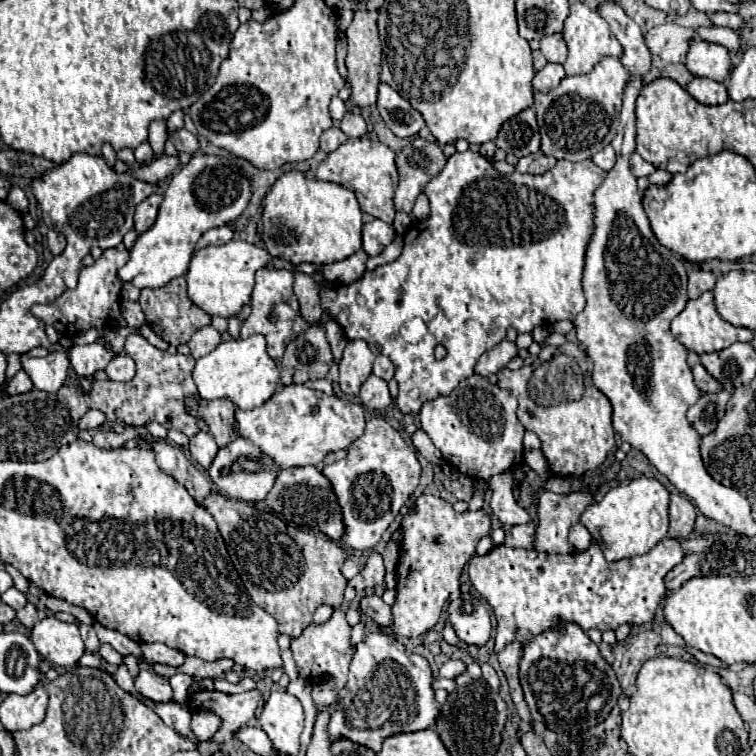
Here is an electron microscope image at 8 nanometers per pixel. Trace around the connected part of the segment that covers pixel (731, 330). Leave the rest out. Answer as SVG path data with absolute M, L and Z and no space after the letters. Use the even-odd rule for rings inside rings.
M709 291L687 303L683 313L679 313L673 319L671 331L673 331L673 335L675 335L675 339L679 343L683 343L689 351L695 351L697 355L721 351L721 349L737 343L737 341L751 341L753 339L753 331L751 329L735 327L735 325L731 325L731 323L727 323L727 321L723 321L719 317L719 313L715 311L715 305L713 305L713 293L709 293Z

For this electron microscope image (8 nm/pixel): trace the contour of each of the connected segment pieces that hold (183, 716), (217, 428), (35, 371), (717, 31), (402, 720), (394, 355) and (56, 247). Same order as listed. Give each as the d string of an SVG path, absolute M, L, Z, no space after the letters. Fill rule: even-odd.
M137 693L137 699L139 699L141 703L145 703L147 707L151 707L151 709L163 719L164 723L169 723L175 731L179 731L181 735L189 737L189 739L195 743L195 739L193 739L193 735L191 735L191 729L189 729L189 721L191 721L191 713L189 713L189 711L181 709L177 703L167 703L167 705L153 703L153 701L149 701L147 697L143 697L141 693Z
M187 399L185 405L193 415L199 415L207 423L207 427L213 433L219 447L229 445L231 437L237 433L237 425L235 425L237 407L233 401L227 401L227 399L189 401Z
M55 351L43 359L29 357L27 353L21 357L25 373L31 377L35 389L55 393L63 385L69 367L69 351Z
M699 27L695 29L695 37L703 39L703 41L709 41L709 43L717 43L717 45L723 45L727 47L731 53L737 53L739 51L739 37L737 33L733 33L729 27Z
M375 631L357 643L347 685L331 709L329 735L333 739L347 737L353 743L365 745L375 753L387 737L395 733L413 733L435 727L439 705L433 695L433 673L429 661L417 653L407 651L393 635Z
M473 151L455 153L447 159L441 173L427 183L425 195L427 197L431 195L429 197L431 199L431 217L427 217L427 221L421 221L421 223L415 223L415 225L409 227L409 231L405 233L403 253L399 255L397 261L381 265L375 271L365 271L365 275L351 285L341 285L341 287L331 287L331 289L319 287L323 307L329 309L331 315L337 319L337 323L343 327L347 339L367 341L367 345L371 347L373 353L379 353L379 349L383 347L383 355L387 355L393 361L395 379L399 383L399 395L397 395L395 403L401 409L401 413L417 413L425 401L435 399L437 395L449 395L461 381L465 381L467 377L473 375L473 367L475 367L477 359L483 355L483 351L493 349L505 337L505 331L509 327L515 327L521 333L531 333L537 325L549 325L549 323L563 321L563 319L573 321L575 315L583 311L585 295L582 290L581 273L583 273L583 255L585 255L587 239L591 235L593 191L603 183L606 176L607 173L603 169L599 169L591 159L576 163L557 161L557 165L553 169L549 169L545 175L523 175L523 173L499 175L499 171L495 171L483 155L473 153ZM415 318L420 318L427 323L428 332L423 341L412 344L401 337L400 329L407 321ZM437 343L443 343L447 347L447 357L441 359L441 361L437 361L435 355L433 355L433 349L435 349Z
M49 231L47 233L47 245L49 245L49 249L51 249L53 255L59 255L65 249L65 237L63 237L63 233Z

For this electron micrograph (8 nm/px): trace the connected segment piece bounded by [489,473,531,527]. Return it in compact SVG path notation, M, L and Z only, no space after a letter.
M505 473L495 475L495 477L489 481L489 485L491 485L491 491L493 491L491 501L489 501L491 511L493 511L493 515L495 515L505 527L513 527L513 525L531 521L529 515L527 515L527 511L521 509L521 507L515 503L513 493L511 493L511 479L509 479Z

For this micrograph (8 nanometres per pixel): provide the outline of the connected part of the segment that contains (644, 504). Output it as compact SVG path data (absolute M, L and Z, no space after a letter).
M637 477L621 483L605 493L601 503L593 503L583 511L580 522L603 539L603 553L609 561L647 553L667 535L669 491L655 477Z

